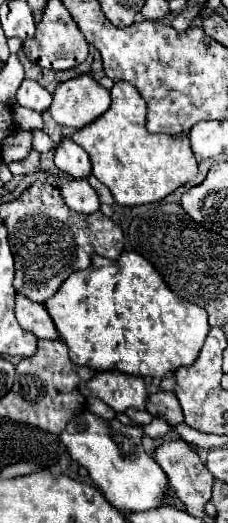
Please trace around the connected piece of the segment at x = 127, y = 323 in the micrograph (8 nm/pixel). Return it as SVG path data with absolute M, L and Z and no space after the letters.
M125 251L119 259L109 261L95 257L89 269L73 273L51 301L45 303L61 339L69 347L69 357L75 365L85 365L95 371L123 371L139 377L165 379L183 365L191 365L199 355L209 333L207 313L189 301L171 293L155 267L135 251Z

